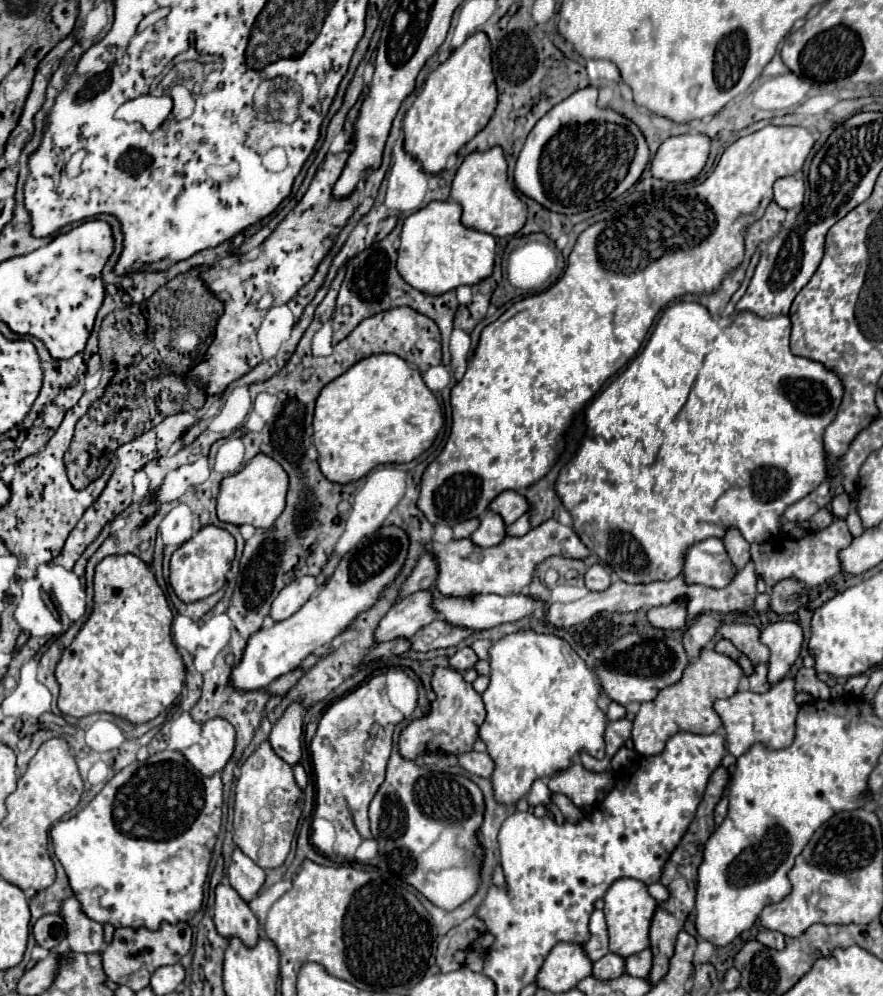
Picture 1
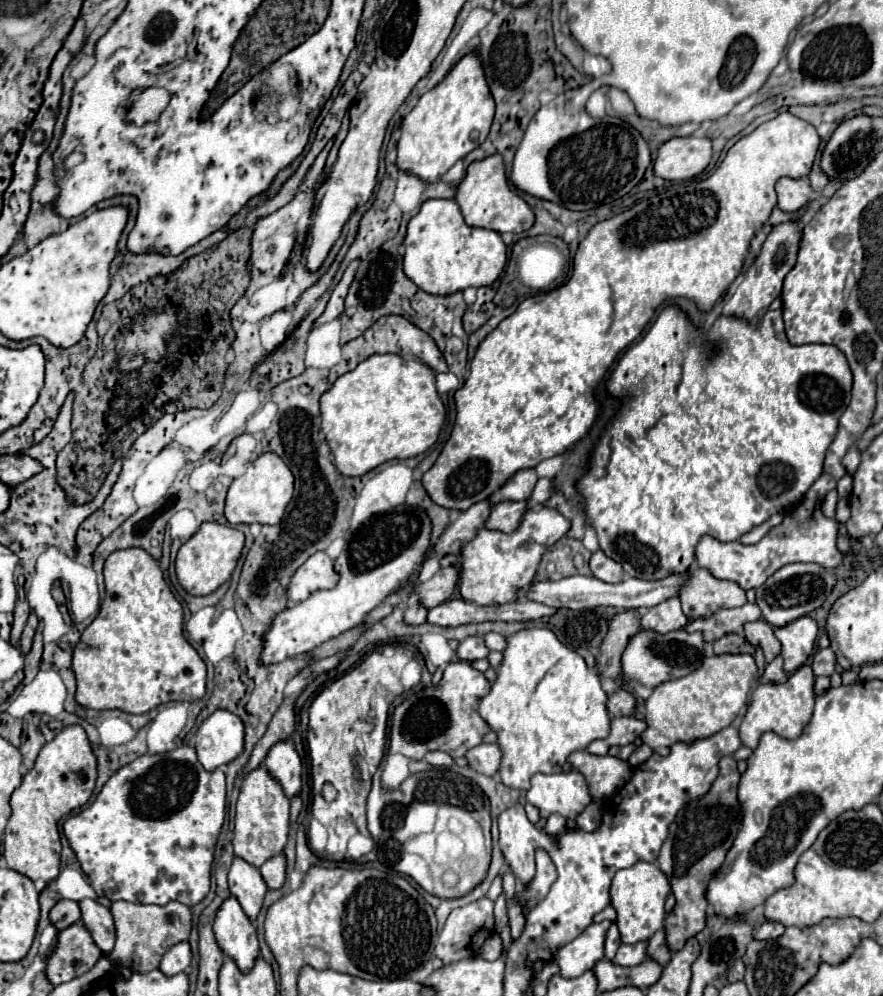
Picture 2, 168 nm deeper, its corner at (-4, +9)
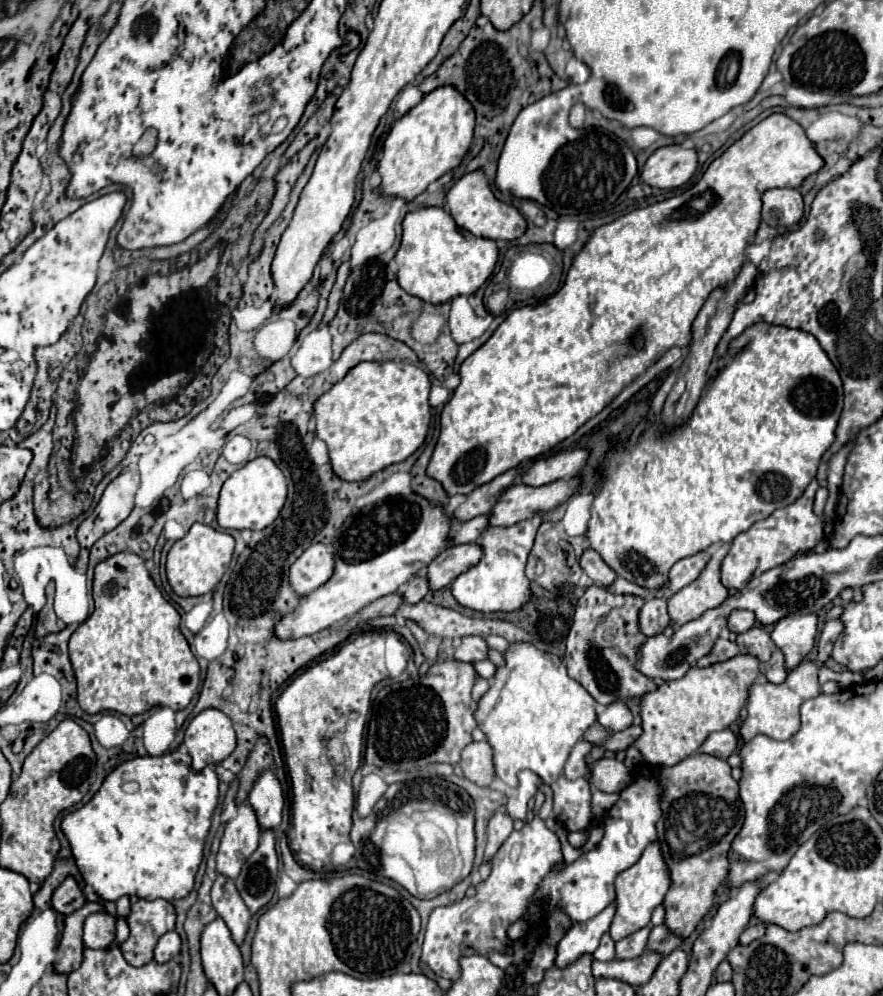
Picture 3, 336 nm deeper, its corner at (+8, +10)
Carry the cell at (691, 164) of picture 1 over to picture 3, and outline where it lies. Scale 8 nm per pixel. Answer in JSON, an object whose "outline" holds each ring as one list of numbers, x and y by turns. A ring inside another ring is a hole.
{"outline":[[672,144,658,148,646,160,640,178,648,186,672,190,684,186,696,172,696,166,698,166,696,150,686,150,678,144]]}

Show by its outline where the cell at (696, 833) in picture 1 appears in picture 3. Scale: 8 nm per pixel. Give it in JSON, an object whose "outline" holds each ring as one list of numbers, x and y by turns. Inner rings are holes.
{"outline":[[688,756,686,760,678,762,672,768,660,770,660,808,662,818,658,820,658,840,662,844,664,860,668,864,672,886,666,894,664,908,666,908,666,926,672,932,682,934,682,938,690,936,690,932,698,926,698,922,708,914,714,904,714,896,718,888,726,882,728,876,728,850,736,834,742,830,744,824,744,806,738,798,738,782,730,776,730,766,726,760,716,756]]}

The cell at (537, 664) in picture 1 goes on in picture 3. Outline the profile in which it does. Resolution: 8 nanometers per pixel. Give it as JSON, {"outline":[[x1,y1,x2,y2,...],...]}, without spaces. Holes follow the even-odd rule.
{"outline":[[510,644,506,664,490,680,490,690,480,698,476,710,478,728,488,736,494,750,496,776,516,786,520,770,532,770,542,782,554,784,568,760,572,746,596,722,594,698,566,674,558,656,542,652,532,644]]}

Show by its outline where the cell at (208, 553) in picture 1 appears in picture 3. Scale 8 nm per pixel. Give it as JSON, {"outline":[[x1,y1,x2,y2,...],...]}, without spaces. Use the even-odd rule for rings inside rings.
{"outline":[[194,524,188,534,178,540,166,558,168,584,178,596,202,596,214,590,224,576,234,554,234,538,226,532,218,532,208,524]]}

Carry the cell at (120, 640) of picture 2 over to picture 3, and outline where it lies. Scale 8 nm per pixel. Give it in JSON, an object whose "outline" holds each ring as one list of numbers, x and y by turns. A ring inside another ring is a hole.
{"outline":[[120,552,96,566,94,574,94,612,70,638,70,660,78,680,78,704,86,714,114,710,126,716,142,714,154,706,184,710,198,692,200,668,180,632,180,614,168,604,152,582,144,560,134,552]]}

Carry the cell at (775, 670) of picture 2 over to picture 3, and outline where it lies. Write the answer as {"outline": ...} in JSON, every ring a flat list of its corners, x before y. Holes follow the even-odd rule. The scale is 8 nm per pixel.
{"outline":[[774,650,772,658,764,664,764,676,772,682,772,684,782,684,788,676,788,670,784,666,784,654,780,650]]}

